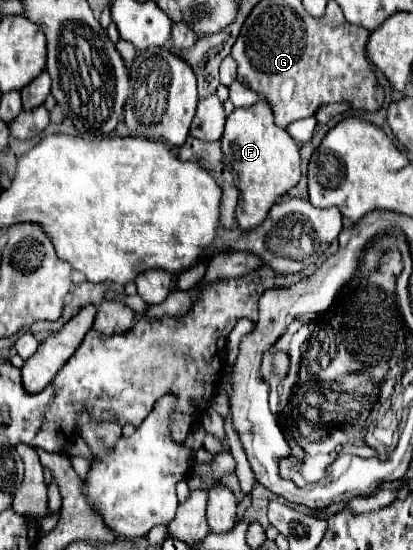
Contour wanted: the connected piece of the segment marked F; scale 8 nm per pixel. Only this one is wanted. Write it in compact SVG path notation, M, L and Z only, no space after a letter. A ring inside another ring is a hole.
M263 97L255 105L239 107L231 115L227 115L225 133L221 137L221 151L225 165L237 173L237 187L239 187L239 205L235 211L237 223L245 231L255 229L265 221L275 199L287 193L293 185L297 185L301 177L299 145L293 141L293 137L289 137L285 129L275 125L273 109L269 101Z

